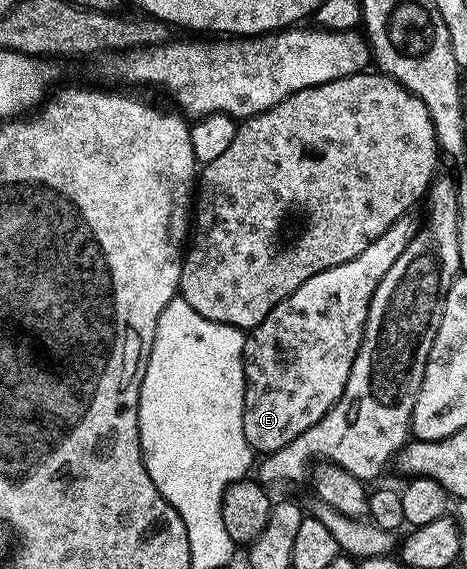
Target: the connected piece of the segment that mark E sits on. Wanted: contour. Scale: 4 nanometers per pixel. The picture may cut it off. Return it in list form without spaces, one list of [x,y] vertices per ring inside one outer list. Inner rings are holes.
[[[412,217],[394,221],[378,241],[366,245],[358,257],[346,261],[342,265],[334,265],[322,273],[314,273],[310,281],[298,285],[290,297],[286,297],[257,326],[247,332],[244,340],[244,416],[242,425],[246,433],[246,441],[253,452],[267,453],[277,451],[294,437],[302,437],[306,429],[318,425],[322,417],[342,397],[346,389],[346,381],[350,377],[350,369],[354,365],[354,357],[362,345],[366,317],[370,309],[370,301],[374,297],[374,289],[386,277],[390,265],[402,257],[402,249],[410,245],[418,223]]]

